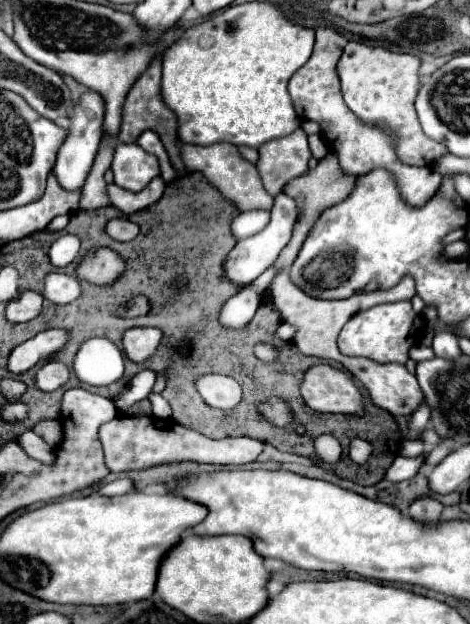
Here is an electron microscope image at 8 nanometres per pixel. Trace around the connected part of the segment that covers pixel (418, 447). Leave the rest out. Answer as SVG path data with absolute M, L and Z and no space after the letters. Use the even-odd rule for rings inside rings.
M405 440L402 443L400 454L405 455L406 457L416 457L417 455L421 455L421 453L427 453L426 449L427 445L420 440Z

